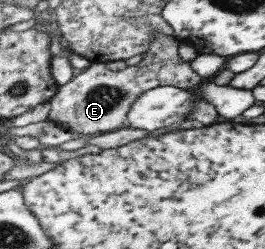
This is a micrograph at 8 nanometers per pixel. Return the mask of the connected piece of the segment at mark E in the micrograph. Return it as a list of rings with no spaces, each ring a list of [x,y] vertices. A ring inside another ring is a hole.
[[[154,33],[142,60],[136,65],[118,71],[106,68],[105,63],[91,62],[68,83],[60,85],[58,93],[47,102],[50,105],[47,121],[68,131],[81,133],[82,137],[116,131],[125,125],[128,108],[136,97],[148,89],[158,86],[174,86],[183,90],[194,90],[204,81],[177,55],[178,42],[172,36]]]

